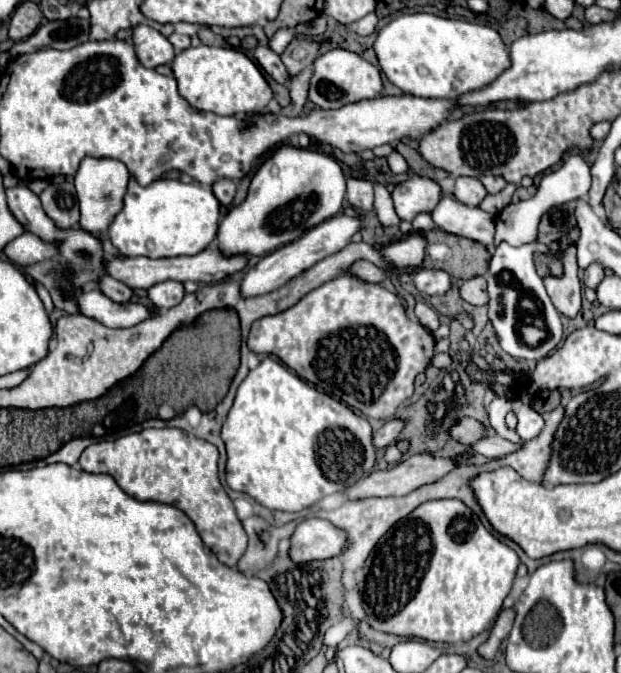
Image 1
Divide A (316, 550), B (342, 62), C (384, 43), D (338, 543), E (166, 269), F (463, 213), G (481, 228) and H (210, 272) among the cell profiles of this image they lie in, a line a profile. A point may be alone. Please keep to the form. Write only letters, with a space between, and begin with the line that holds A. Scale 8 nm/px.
A D
B
C
E H
F G

